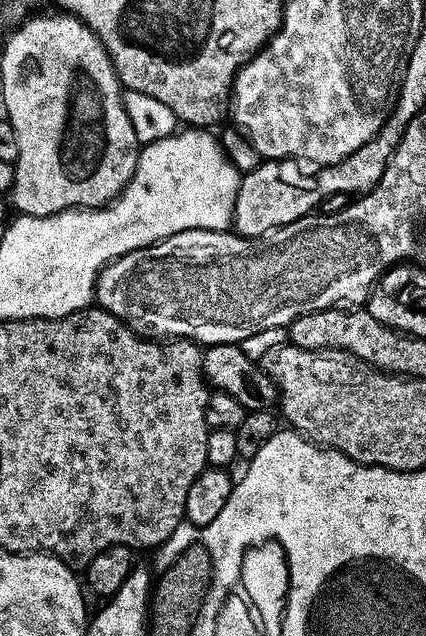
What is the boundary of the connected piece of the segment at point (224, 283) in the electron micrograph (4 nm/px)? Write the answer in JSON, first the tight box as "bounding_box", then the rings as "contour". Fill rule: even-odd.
{"bounding_box":[95,222,333,346],"contour":[[[300,222],[288,224],[285,228],[277,229],[268,238],[246,238],[234,234],[232,231],[187,230],[183,234],[175,234],[171,238],[161,241],[160,244],[153,245],[152,248],[132,252],[119,258],[114,264],[108,264],[101,271],[101,277],[97,279],[95,300],[104,312],[110,312],[115,318],[124,320],[136,336],[143,336],[147,340],[158,342],[192,340],[193,343],[202,346],[244,345],[245,340],[253,340],[256,336],[263,335],[264,332],[273,332],[276,328],[287,330],[295,321],[307,314],[331,310],[333,308],[333,264],[329,264],[329,244],[325,244],[325,236],[321,236],[321,228],[309,228],[309,224]]]}

